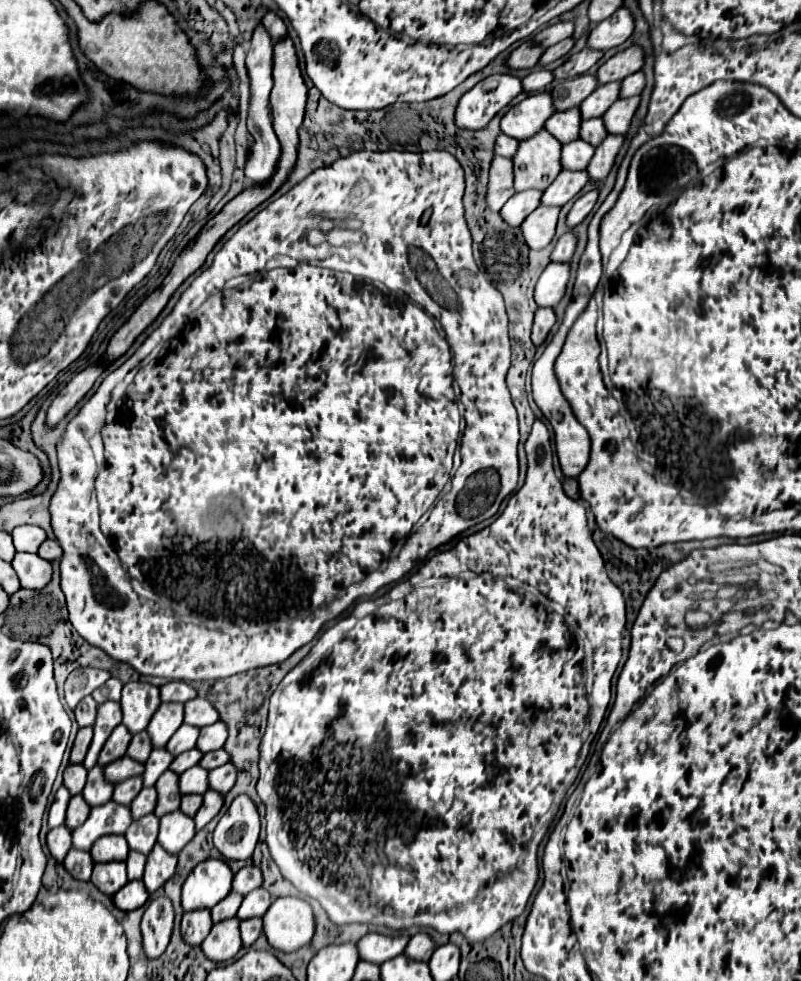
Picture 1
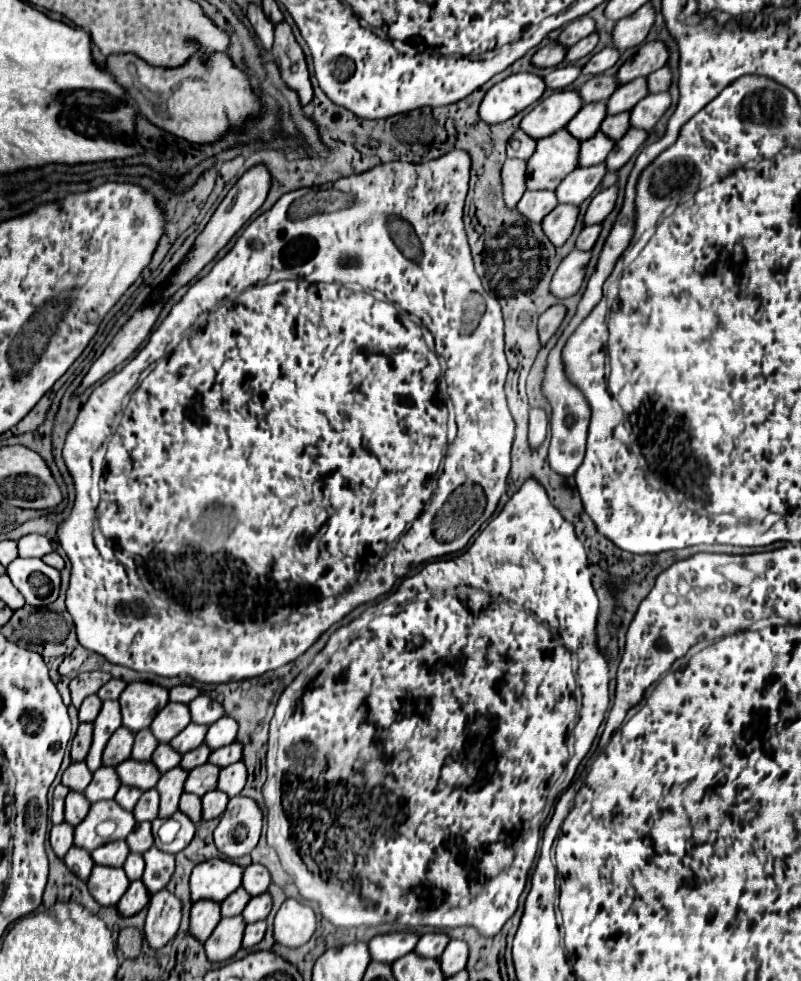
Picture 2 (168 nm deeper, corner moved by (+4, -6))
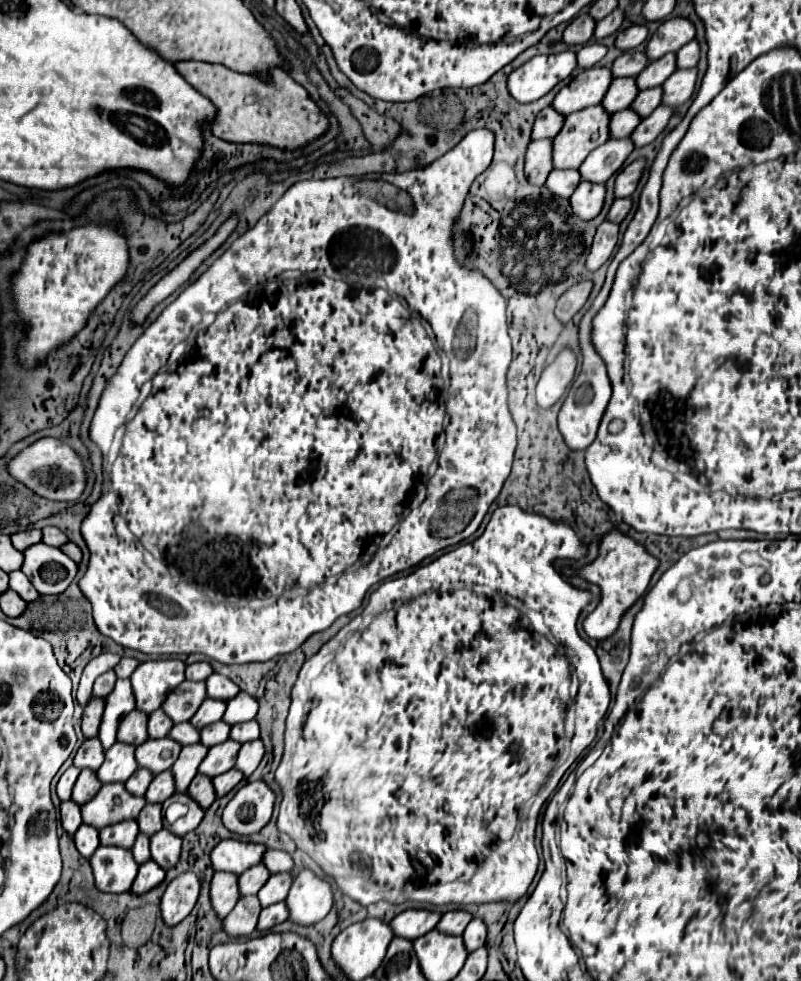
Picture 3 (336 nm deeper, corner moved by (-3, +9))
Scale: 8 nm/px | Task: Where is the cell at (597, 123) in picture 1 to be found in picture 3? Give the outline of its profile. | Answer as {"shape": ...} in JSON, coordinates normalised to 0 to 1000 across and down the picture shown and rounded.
{"shape":[[[815,89],[815,91],[805,91],[795,97],[795,101],[790,103],[790,111],[800,117],[808,119],[818,109],[825,107],[825,99],[828,99],[828,89]]]}

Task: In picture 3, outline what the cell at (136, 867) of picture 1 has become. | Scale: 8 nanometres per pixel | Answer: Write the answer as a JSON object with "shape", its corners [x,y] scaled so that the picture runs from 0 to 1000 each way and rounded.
{"shape":[[[174,849],[174,853],[169,855],[169,861],[166,861],[166,872],[169,872],[169,878],[176,882],[181,878],[186,878],[186,853],[181,849]]]}

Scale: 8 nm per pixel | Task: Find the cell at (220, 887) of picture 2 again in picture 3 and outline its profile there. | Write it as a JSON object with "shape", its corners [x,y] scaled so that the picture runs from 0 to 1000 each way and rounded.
{"shape":[[[286,855],[286,857],[276,857],[266,865],[263,880],[268,888],[283,888],[283,890],[301,892],[311,884],[321,882],[328,876],[331,867],[333,867],[331,861]]]}

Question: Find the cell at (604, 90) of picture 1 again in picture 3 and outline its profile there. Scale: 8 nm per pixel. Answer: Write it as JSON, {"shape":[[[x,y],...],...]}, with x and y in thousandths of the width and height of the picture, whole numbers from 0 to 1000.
{"shape":[[[833,54],[830,58],[813,62],[798,76],[795,76],[795,89],[798,91],[813,91],[820,89],[825,85],[830,85],[830,81],[835,76],[840,76],[845,72],[843,66],[843,54]]]}

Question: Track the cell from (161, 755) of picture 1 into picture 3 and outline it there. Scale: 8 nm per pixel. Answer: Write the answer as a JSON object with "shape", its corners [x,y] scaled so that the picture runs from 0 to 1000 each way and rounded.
{"shape":[[[231,735],[231,737],[216,739],[211,751],[218,753],[218,755],[223,755],[226,759],[238,759],[238,757],[248,755],[248,745],[241,739],[236,739],[236,735]]]}

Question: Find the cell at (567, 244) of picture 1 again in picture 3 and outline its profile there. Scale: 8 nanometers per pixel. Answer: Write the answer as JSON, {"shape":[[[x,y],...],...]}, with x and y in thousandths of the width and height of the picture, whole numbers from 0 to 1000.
{"shape":[[[780,201],[780,203],[768,203],[768,207],[765,207],[765,211],[760,213],[760,225],[763,227],[775,227],[780,221],[783,221],[783,217],[788,215],[788,209],[790,209],[790,203],[788,201]]]}

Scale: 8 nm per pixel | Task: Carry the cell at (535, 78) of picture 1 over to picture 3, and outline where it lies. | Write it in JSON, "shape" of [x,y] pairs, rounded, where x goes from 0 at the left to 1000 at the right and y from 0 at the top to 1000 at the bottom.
{"shape":[[[733,44],[730,48],[725,48],[720,52],[720,62],[723,62],[723,68],[733,70],[733,68],[740,68],[743,64],[748,64],[758,54],[758,48],[750,46],[750,44]]]}

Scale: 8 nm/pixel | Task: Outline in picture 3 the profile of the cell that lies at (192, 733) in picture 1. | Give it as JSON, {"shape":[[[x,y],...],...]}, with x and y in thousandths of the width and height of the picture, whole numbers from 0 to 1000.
{"shape":[[[258,710],[251,721],[246,723],[246,727],[238,731],[238,739],[246,741],[246,743],[253,743],[268,735],[276,735],[278,733],[278,727],[281,727],[281,721],[283,721],[283,715],[271,715],[266,710]]]}

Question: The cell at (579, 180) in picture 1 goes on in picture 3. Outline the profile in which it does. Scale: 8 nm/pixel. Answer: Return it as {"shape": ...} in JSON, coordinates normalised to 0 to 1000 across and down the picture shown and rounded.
{"shape":[[[788,140],[778,142],[760,142],[750,150],[745,150],[723,170],[725,180],[738,187],[755,187],[763,178],[768,178],[785,156],[793,152]]]}

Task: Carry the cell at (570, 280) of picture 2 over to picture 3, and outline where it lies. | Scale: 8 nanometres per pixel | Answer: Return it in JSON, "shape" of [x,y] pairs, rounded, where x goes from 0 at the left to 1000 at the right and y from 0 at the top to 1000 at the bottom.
{"shape":[[[763,225],[750,227],[743,238],[738,258],[733,262],[733,274],[745,276],[763,262],[770,246],[773,246],[773,229],[763,227]]]}

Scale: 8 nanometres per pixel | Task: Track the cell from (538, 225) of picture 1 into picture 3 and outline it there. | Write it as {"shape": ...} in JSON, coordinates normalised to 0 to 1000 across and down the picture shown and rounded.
{"shape":[[[725,185],[713,201],[715,217],[725,223],[745,221],[755,209],[755,195],[758,193],[753,187],[748,189],[748,187],[738,187],[738,185]]]}

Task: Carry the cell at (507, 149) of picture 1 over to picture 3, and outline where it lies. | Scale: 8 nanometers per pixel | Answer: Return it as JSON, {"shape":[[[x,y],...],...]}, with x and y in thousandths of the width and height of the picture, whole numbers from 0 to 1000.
{"shape":[[[690,109],[678,111],[668,121],[663,142],[683,142],[683,140],[690,142],[693,136],[698,136],[698,131],[703,129],[703,123],[705,123],[705,117],[700,117]]]}

